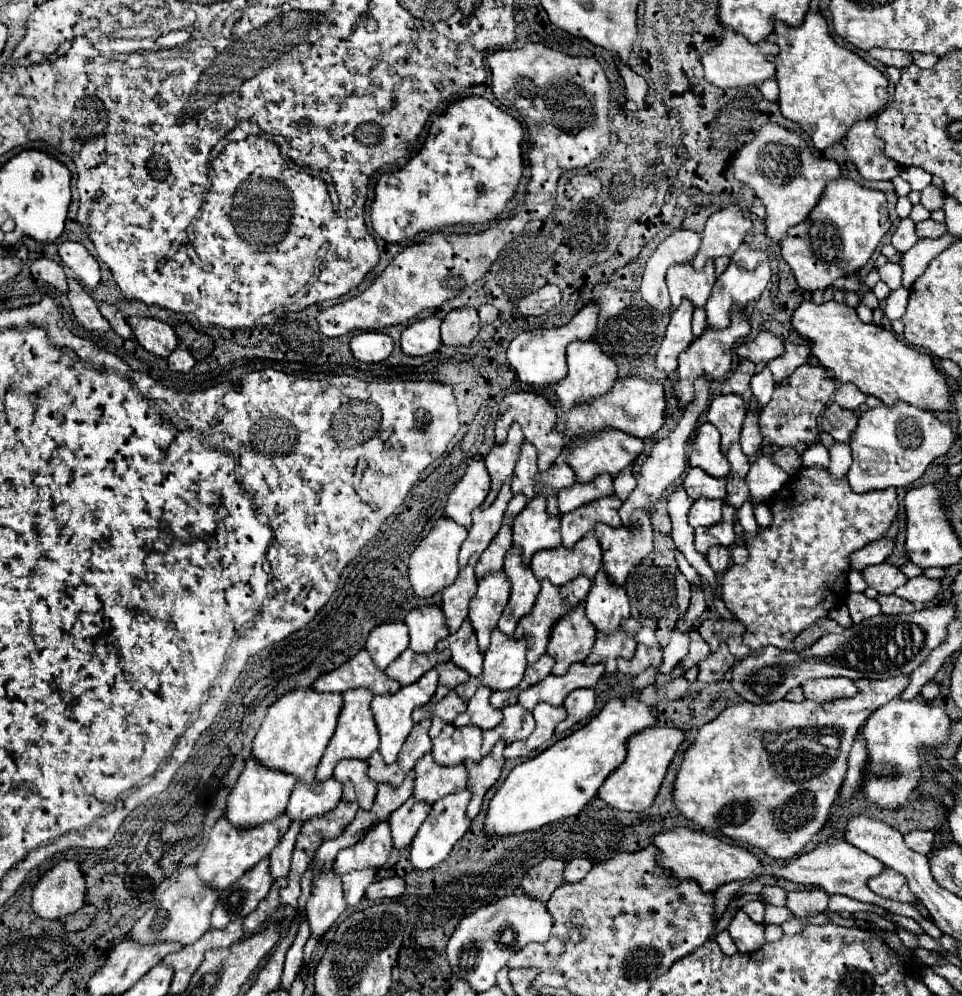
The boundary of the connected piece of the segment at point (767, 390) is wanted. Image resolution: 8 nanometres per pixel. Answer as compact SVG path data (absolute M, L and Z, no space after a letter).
M765 368L761 372L757 372L753 378L751 378L751 390L753 390L753 396L757 398L759 406L765 408L767 402L771 400L771 394L775 390L775 380L771 376L771 372Z

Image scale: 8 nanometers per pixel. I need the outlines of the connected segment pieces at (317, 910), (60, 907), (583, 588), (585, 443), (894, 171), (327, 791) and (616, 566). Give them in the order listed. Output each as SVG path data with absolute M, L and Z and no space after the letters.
M333 870L321 872L313 882L313 896L307 902L307 922L311 934L321 938L345 912L345 908L347 904L343 900L341 878L337 878Z
M63 860L55 864L33 888L33 910L47 920L77 912L85 904L85 878L79 864Z
M585 576L575 578L567 586L553 586L551 582L541 582L541 592L539 592L539 598L537 598L533 610L525 618L521 618L521 622L515 630L517 640L527 640L527 662L529 664L535 664L545 654L553 626L557 624L557 620L561 616L569 614L577 604L581 604L587 598L589 588L591 588L591 580L585 578Z
M605 430L603 434L597 434L593 438L581 438L577 442L571 444L571 452L567 454L567 462L569 466L575 470L577 474L577 482L579 484L589 484L597 478L597 474L611 474L617 476L621 470L631 468L635 464L635 460L639 458L644 448L644 441L639 438L633 438L625 432L617 432L617 430Z
M873 118L853 124L843 146L865 180L891 180L901 172L901 166L883 154L883 142L875 136Z
M329 778L321 784L303 784L299 782L293 788L289 806L285 810L285 816L291 822L309 822L311 818L319 818L333 810L341 800L341 784L335 782L335 778Z
M637 510L635 514L641 522L639 530L635 534L629 534L625 526L611 528L597 524L595 536L599 540L599 546L603 550L603 570L615 586L623 586L631 570L649 556L653 548L653 528L649 522L649 516L645 510Z

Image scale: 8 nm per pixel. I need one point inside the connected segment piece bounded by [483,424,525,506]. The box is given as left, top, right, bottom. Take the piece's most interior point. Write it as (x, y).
(500, 462)

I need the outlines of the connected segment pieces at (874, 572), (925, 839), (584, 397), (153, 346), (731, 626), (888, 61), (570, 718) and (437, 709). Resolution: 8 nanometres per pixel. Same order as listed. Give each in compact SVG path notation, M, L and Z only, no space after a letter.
M887 562L877 564L877 566L869 566L863 572L863 578L869 588L875 588L879 594L887 594L887 596L893 594L893 590L897 586L907 582L907 578L899 572L899 568L887 564Z
M909 832L905 836L905 844L915 852L929 854L933 850L933 838L935 838L933 832Z
M573 342L573 344L569 344L567 346L567 366L569 366L569 372L567 372L565 380L557 382L557 386L555 386L555 394L557 394L557 400L561 404L559 406L561 412L569 412L571 408L575 408L579 404L591 402L593 398L607 394L617 380L615 362L609 356L605 356L595 342Z
M137 316L127 318L127 322L133 328L135 338L147 352L159 358L167 358L177 348L175 330L169 324L155 318L137 318Z
M705 620L697 628L697 632L705 638L705 642L711 646L711 650L717 650L721 642L727 642L729 650L737 658L745 658L749 654L749 648L743 644L743 626L741 622L721 622L721 620Z
M871 48L869 56L883 62L885 66L895 66L895 68L905 68L913 64L913 58L905 50L887 50L887 48Z
M591 688L589 690L575 690L575 692L571 692L565 698L563 706L567 710L567 718L557 726L557 730L555 730L557 734L561 734L563 730L571 728L573 724L585 720L593 712L593 708L595 708L595 694L593 694Z
M453 690L437 704L425 706L427 716L439 716L445 724L453 724L453 720L467 708L467 702L461 700Z

